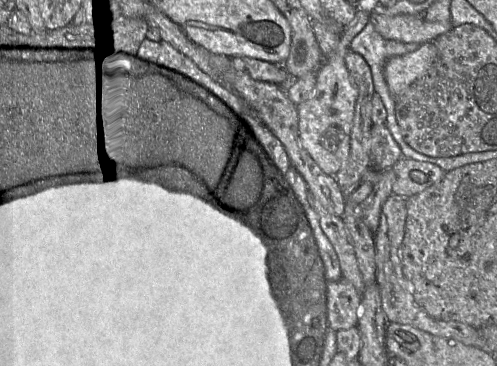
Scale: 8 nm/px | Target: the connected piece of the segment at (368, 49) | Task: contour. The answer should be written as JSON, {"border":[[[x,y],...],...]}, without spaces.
{"border":[[[370,21],[349,44],[348,49],[362,56],[368,64],[374,91],[384,99],[389,112],[395,112],[395,102],[385,80],[384,66],[390,58],[413,52],[419,46],[383,38]]]}

